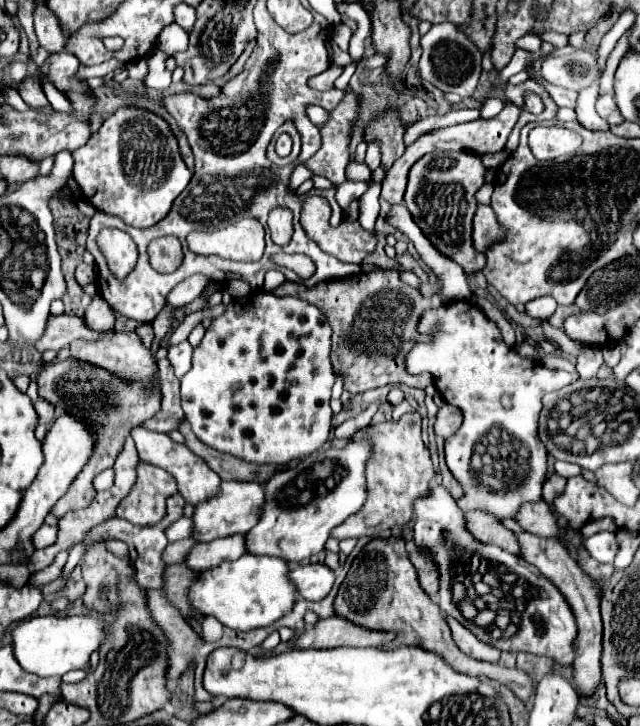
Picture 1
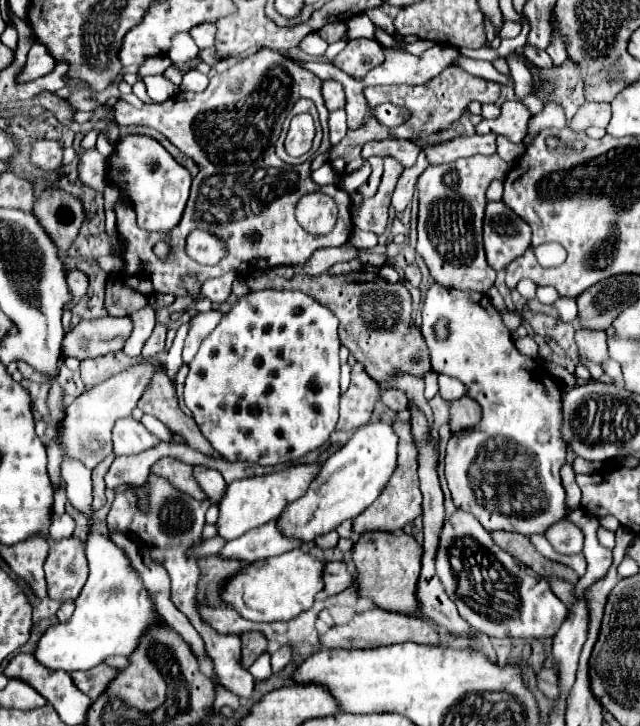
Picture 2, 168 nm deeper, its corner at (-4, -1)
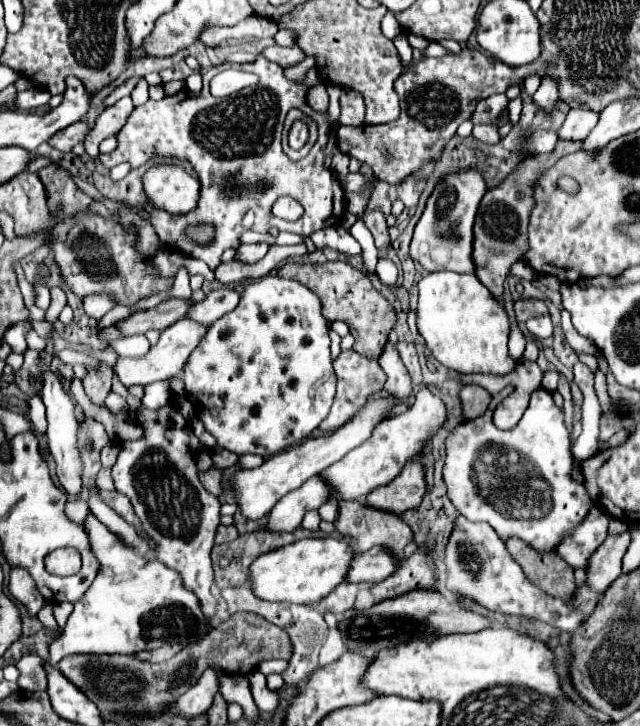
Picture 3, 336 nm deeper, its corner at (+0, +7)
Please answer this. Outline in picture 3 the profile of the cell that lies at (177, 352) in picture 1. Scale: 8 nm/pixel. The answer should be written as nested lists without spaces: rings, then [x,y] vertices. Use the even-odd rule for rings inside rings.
[[[221,287],[217,291],[211,291],[203,301],[195,303],[193,309],[187,313],[187,317],[201,321],[203,325],[213,325],[217,319],[221,319],[225,313],[237,307],[239,297],[241,295],[237,291],[229,287]]]

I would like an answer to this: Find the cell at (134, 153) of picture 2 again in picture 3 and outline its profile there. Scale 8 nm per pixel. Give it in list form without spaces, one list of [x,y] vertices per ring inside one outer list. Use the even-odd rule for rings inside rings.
[[[159,165],[143,175],[145,193],[153,199],[159,209],[169,213],[187,213],[197,207],[199,201],[199,179],[185,173],[183,167]]]

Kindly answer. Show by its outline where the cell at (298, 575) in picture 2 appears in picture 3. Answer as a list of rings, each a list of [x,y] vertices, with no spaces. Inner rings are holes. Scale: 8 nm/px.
[[[325,537],[325,539],[301,539],[295,541],[291,545],[283,545],[275,551],[263,553],[261,557],[257,557],[251,565],[251,585],[253,585],[253,593],[257,593],[257,597],[265,597],[265,601],[285,601],[285,603],[313,603],[313,601],[321,601],[323,597],[327,597],[339,583],[343,583],[347,579],[347,571],[351,561],[355,559],[355,551],[339,539],[333,537]]]

